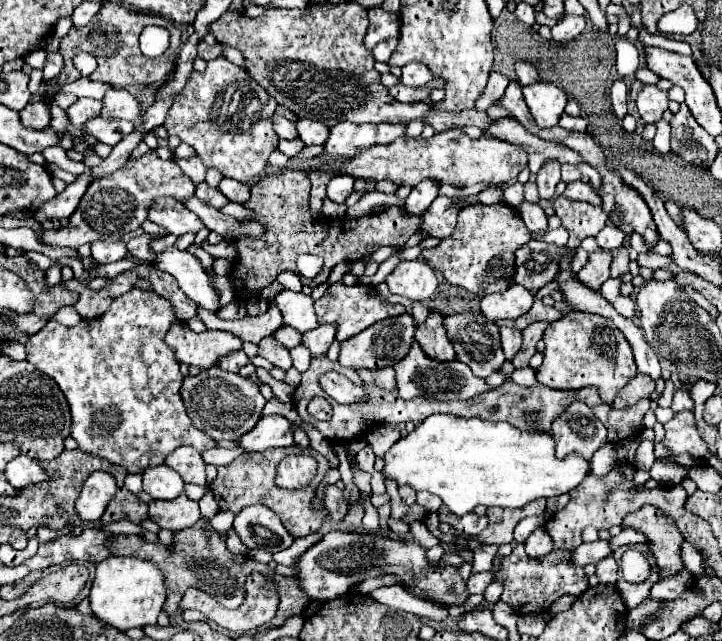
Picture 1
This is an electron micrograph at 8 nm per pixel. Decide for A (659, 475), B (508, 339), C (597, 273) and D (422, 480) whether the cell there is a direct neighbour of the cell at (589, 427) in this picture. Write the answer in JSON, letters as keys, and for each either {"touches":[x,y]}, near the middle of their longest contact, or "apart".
{"A":"apart","B":"apart","C":"apart","D":{"touches":[566,455]}}

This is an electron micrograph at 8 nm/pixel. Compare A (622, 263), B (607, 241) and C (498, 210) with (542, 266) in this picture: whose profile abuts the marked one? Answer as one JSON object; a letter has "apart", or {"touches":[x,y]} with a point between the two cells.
{"A":"apart","B":"apart","C":{"touches":[515,260]}}

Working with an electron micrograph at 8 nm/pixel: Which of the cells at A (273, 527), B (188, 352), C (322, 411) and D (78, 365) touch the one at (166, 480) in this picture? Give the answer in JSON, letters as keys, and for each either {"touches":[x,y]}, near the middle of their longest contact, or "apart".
{"A":"apart","B":"apart","C":"apart","D":{"touches":[151,466]}}

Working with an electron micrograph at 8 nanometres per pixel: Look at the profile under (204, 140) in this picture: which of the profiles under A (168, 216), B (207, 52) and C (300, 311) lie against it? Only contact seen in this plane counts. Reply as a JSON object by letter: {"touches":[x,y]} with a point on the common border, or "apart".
{"A":"apart","B":{"touches":[214,58]},"C":"apart"}

